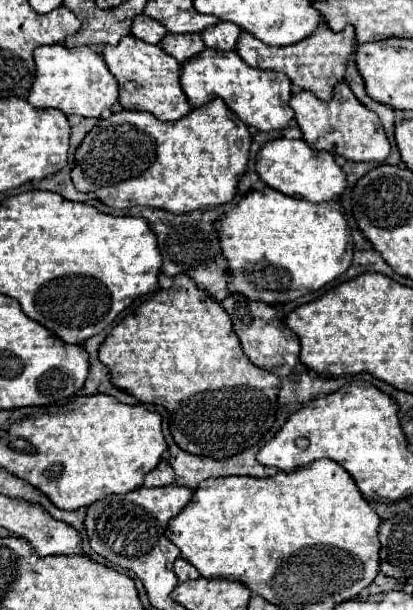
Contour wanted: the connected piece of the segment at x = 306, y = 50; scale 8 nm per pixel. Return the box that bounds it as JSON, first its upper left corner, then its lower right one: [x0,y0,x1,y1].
[238,22,356,100]

